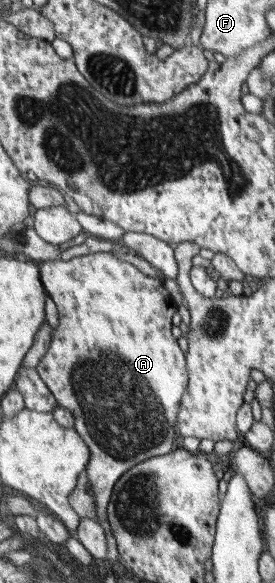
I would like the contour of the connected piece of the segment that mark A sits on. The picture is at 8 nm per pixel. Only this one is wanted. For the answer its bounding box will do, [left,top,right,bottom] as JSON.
[36,252,189,562]

